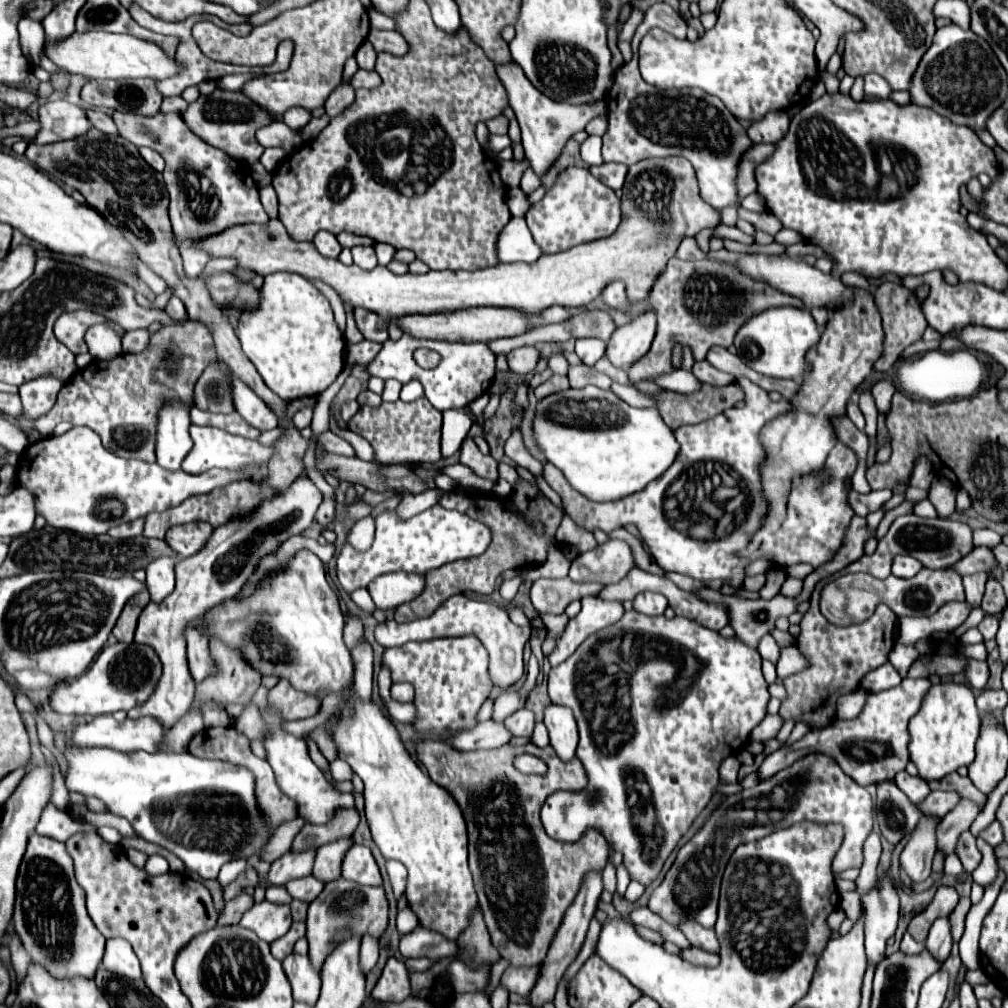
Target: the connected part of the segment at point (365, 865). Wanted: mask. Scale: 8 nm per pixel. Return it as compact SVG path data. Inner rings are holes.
M353 845L343 859L343 877L361 885L381 885L379 867L365 845Z

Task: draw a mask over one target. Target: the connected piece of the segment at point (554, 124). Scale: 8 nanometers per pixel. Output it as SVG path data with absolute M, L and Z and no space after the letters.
M511 61L511 65L495 65L497 77L499 81L505 85L507 97L509 97L509 105L515 111L515 117L519 121L521 133L523 133L523 149L525 149L525 157L531 161L531 167L535 169L537 175L543 175L553 161L559 157L561 149L565 147L567 139L571 135L575 135L577 131L585 129L585 125L597 117L597 115L605 115L605 103L585 103L585 105L569 105L569 103L557 103L551 101L549 97L545 97L543 93L539 93L525 77L523 69Z

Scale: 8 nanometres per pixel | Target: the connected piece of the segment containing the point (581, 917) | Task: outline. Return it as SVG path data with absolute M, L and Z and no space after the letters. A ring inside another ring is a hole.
M589 873L579 895L575 897L573 905L567 909L565 917L563 917L563 923L551 943L551 949L543 961L543 967L541 967L541 975L537 979L537 985L533 987L531 995L529 995L529 1001L535 1005L535 1007L541 1007L543 1003L547 1001L553 1001L553 995L555 995L555 989L557 989L557 983L559 979L563 977L565 969L569 967L569 963L577 957L583 941L585 941L585 935L587 935L587 929L589 929L589 921L593 919L593 913L597 909L597 901L599 901L599 895L603 891L603 883L601 883L601 873Z

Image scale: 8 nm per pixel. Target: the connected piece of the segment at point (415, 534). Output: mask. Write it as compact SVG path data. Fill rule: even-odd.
M433 505L431 509L407 521L401 521L395 511L385 511L375 519L375 527L377 531L371 549L359 553L349 543L345 543L341 555L337 557L337 577L347 593L353 593L357 587L367 587L383 573L427 573L449 561L477 557L489 547L491 541L491 529L485 523L471 519L465 513L443 509L441 505Z

